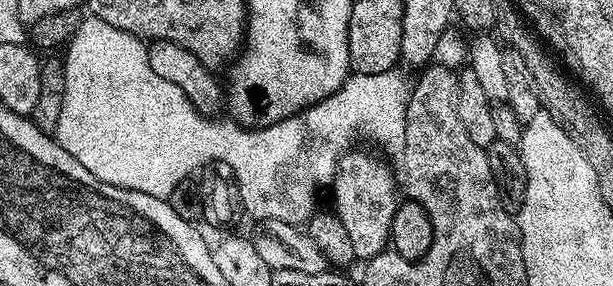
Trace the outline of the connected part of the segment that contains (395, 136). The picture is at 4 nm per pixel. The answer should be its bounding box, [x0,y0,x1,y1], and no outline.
[54,16,410,224]

